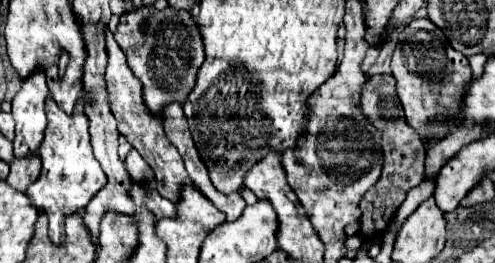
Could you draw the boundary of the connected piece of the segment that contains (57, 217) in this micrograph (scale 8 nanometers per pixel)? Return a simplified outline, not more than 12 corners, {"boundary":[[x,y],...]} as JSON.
{"boundary":[[48,99],[42,173],[26,189],[64,245],[64,219],[107,183],[80,99]]}

